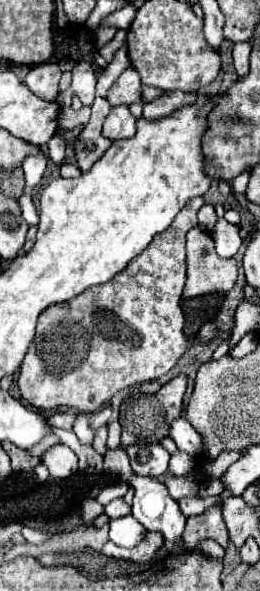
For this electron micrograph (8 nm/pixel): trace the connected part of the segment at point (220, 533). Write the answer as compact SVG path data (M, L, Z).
M221 506L207 508L201 516L187 518L185 532L181 536L181 542L185 548L193 550L201 540L215 540L227 550L229 544L229 532L225 528L225 520L221 516Z

